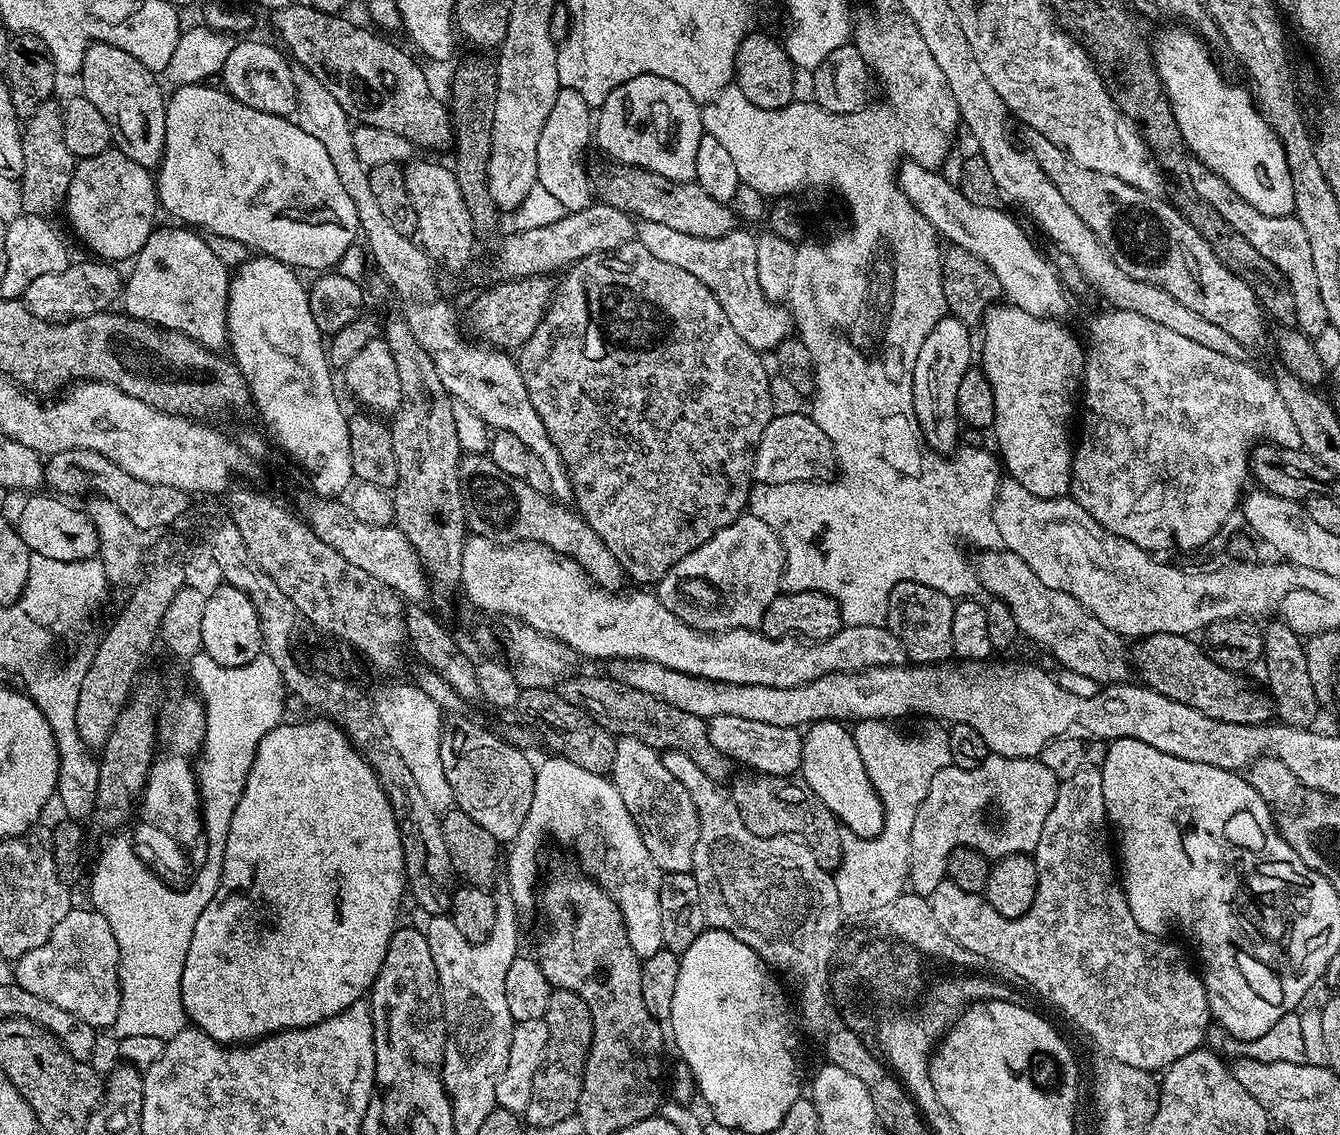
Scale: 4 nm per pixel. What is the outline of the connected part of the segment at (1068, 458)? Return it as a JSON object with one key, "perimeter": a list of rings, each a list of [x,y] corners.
{"perimeter":[[[997,302],[989,308],[988,313],[984,315],[982,329],[984,328],[984,361],[982,367],[986,374],[990,386],[994,390],[994,422],[991,431],[996,432],[996,444],[1000,447],[998,451],[999,459],[1006,469],[1007,475],[1011,479],[1018,481],[1026,490],[1032,494],[1038,494],[1040,498],[1064,498],[1069,495],[1072,487],[1072,454],[1074,451],[1074,436],[1068,433],[1068,427],[1072,424],[1072,415],[1078,412],[1078,397],[1082,392],[1082,381],[1086,371],[1086,348],[1080,345],[1080,340],[1071,332],[1070,329],[1056,318],[1047,316],[1035,316],[1026,314],[1026,310],[1016,308],[1007,302]]]}

